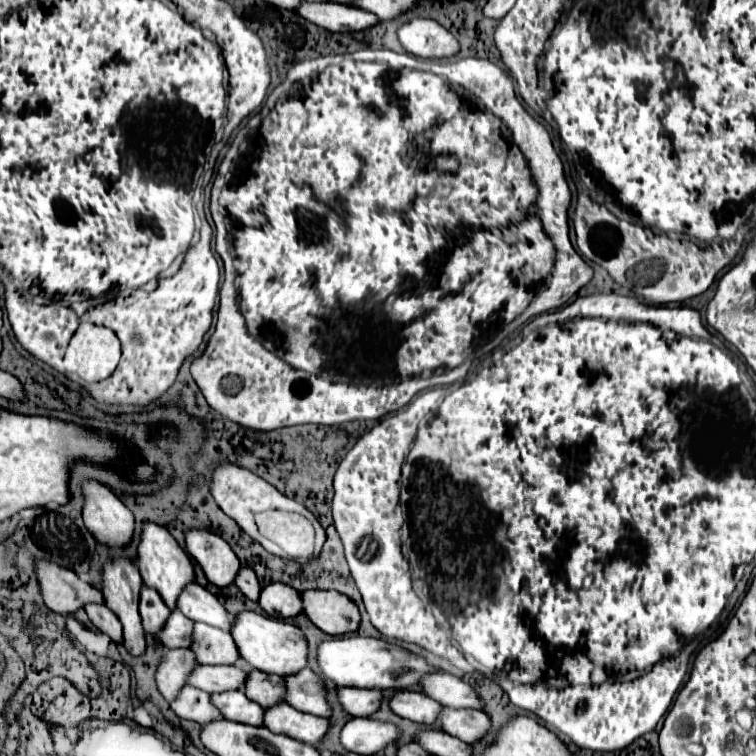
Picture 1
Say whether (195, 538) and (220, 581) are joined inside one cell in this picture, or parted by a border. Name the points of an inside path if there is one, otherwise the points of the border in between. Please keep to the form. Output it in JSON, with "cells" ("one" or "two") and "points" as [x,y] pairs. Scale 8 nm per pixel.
{"cells":"one","points":[[204,560]]}

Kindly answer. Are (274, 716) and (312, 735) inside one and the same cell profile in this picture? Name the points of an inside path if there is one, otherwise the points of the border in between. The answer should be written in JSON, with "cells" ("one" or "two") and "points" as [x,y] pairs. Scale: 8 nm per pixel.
{"cells":"one","points":[[297,719]]}

